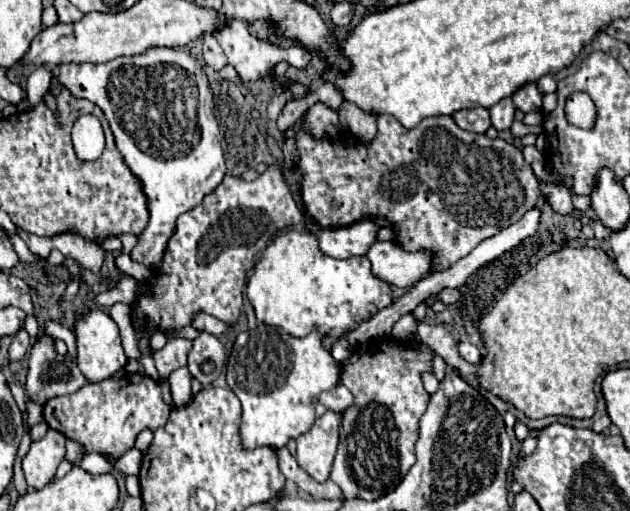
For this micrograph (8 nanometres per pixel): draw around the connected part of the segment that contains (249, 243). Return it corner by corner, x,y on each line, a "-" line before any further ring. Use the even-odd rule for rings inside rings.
268,166
258,180
246,182
236,176
226,176
220,186
208,194
196,210
184,212
176,222
176,232
168,242
168,250
164,254
164,264
156,274
156,280
146,284
146,294
140,298
138,308
134,310
136,318
142,318
144,324
152,326
160,332
172,332
182,326
188,326
196,312
212,314
214,318
234,324
242,312
242,292
246,288
246,274
254,268
254,258
260,250
268,246
272,236
286,228
294,226
302,220
302,210
294,202
288,184
282,178
282,170
278,166

